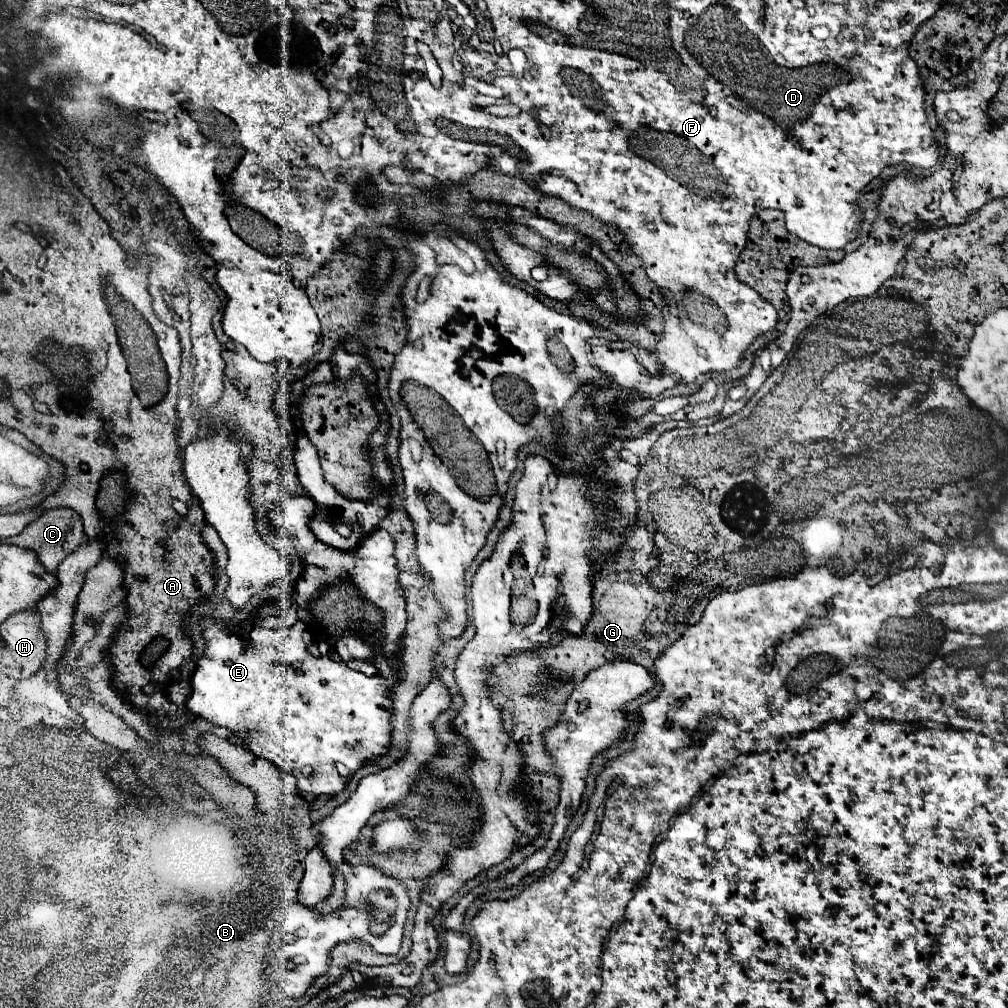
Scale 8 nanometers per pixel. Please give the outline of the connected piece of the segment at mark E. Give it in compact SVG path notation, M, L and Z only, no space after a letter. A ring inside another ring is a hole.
M218 621L214 625L202 625L204 627L204 639L206 639L206 653L204 657L198 661L198 667L196 667L196 673L190 681L190 687L192 687L192 693L186 701L186 707L194 713L194 715L200 715L208 721L212 721L214 725L218 727L228 727L230 731L234 731L236 735L240 735L244 741L246 741L246 747L256 755L256 757L262 757L262 759L268 759L270 763L274 763L278 769L282 769L284 773L290 773L298 779L298 789L302 793L302 797L308 801L308 803L314 803L316 799L320 797L334 797L340 793L340 773L336 769L338 763L344 763L348 769L352 771L358 771L360 767L364 767L368 761L374 761L382 755L388 753L388 747L390 747L390 741L392 741L392 727L390 727L390 717L392 717L392 699L390 699L390 687L394 683L396 677L366 677L364 673L360 671L354 671L350 669L344 661L334 661L332 655L328 653L336 653L336 643L332 643L332 637L328 635L322 635L322 633L316 633L314 629L310 629L306 623L302 621L296 621L294 625L290 627L282 627L282 629L264 629L264 627L242 627L235 632L230 631L228 625L218 625ZM248 634L251 638L250 645L248 645L248 651L246 645L244 645L244 639L242 635ZM308 645L316 647L318 649L318 657L314 657L310 651L308 651Z

